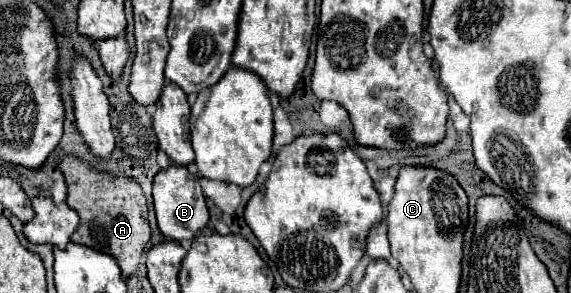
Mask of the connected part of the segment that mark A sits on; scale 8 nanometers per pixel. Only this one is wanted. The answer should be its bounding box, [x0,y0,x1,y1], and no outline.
[60,155,150,277]

